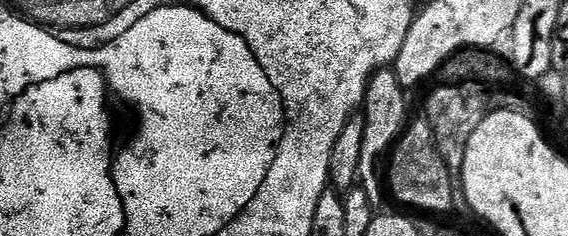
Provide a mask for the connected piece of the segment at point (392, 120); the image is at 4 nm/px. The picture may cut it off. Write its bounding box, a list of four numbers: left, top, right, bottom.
[358,67,408,214]

